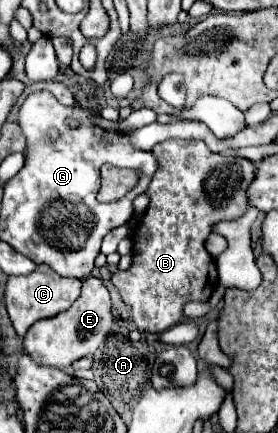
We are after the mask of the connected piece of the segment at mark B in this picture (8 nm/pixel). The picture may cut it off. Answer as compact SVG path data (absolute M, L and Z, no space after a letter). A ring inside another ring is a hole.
M165 140L153 148L159 162L147 196L151 198L141 224L135 228L133 240L133 264L121 272L111 274L113 286L119 290L125 304L133 308L133 322L145 334L161 334L175 326L183 318L185 302L203 302L217 286L215 260L205 252L205 240L211 234L211 226L221 220L235 220L247 212L247 186L253 180L255 166L251 160L239 156L213 154L201 140Z

